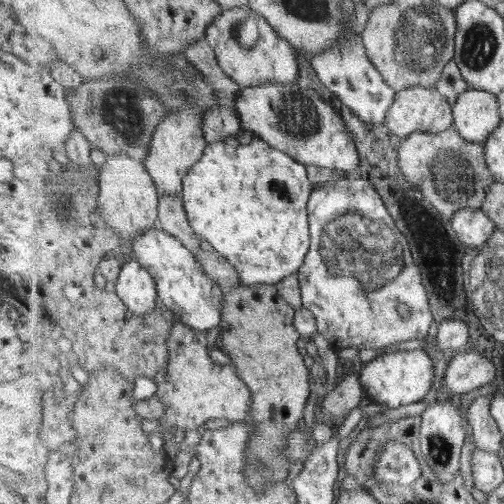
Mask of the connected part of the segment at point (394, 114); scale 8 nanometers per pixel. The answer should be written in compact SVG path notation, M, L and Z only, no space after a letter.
M417 85L417 87L407 88L396 94L393 107L387 115L386 124L388 128L391 128L390 131L399 138L410 137L419 131L437 134L453 128L452 106L448 98L439 92L437 87L423 88L421 85Z

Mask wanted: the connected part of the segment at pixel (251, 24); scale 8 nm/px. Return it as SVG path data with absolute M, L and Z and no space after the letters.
M226 8L209 25L205 38L214 48L216 57L221 68L237 81L241 88L265 85L265 83L293 83L296 78L301 76L301 61L304 55L298 48L295 48L285 37L276 31L269 24L269 20L257 11L249 10L249 15L241 16L241 12Z

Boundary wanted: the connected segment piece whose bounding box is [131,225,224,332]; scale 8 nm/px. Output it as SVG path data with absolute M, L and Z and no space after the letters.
M159 225L143 231L133 241L132 255L156 280L158 298L171 310L175 320L205 332L219 329L223 321L224 289L204 271L201 262L176 236Z

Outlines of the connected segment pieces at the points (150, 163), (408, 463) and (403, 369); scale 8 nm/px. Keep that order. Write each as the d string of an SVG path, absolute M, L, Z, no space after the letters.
M189 102L184 108L178 109L177 113L167 114L163 122L157 125L149 155L145 158L145 165L161 196L182 193L185 176L188 175L191 167L203 158L208 146L204 132L206 112Z
M389 441L376 457L375 480L379 485L403 484L403 480L411 478L413 482L421 476L421 464L415 458L415 452L405 442Z
M421 348L403 350L403 352L393 350L364 364L360 378L369 401L388 408L397 408L401 404L405 406L405 404L421 402L429 394L435 380L435 364L429 358L429 354Z

